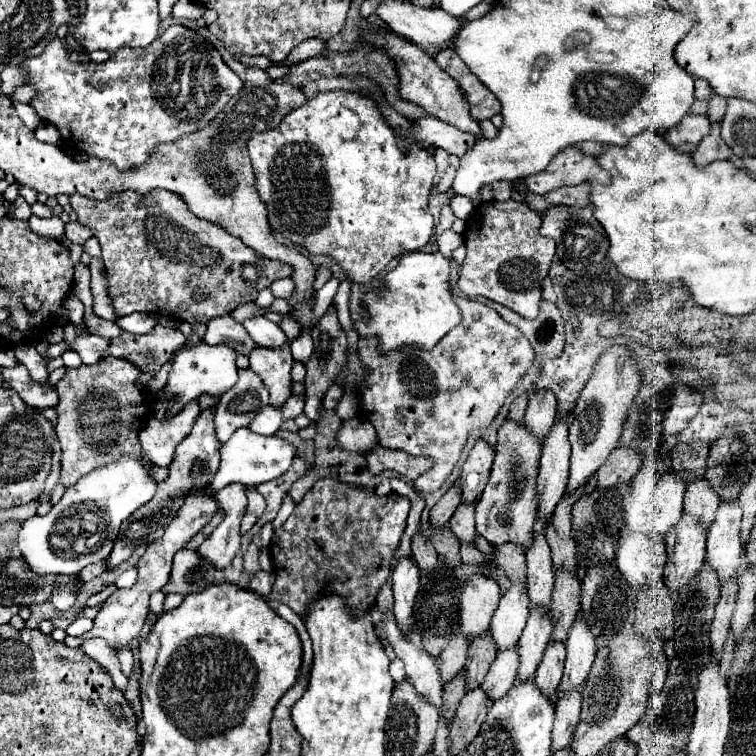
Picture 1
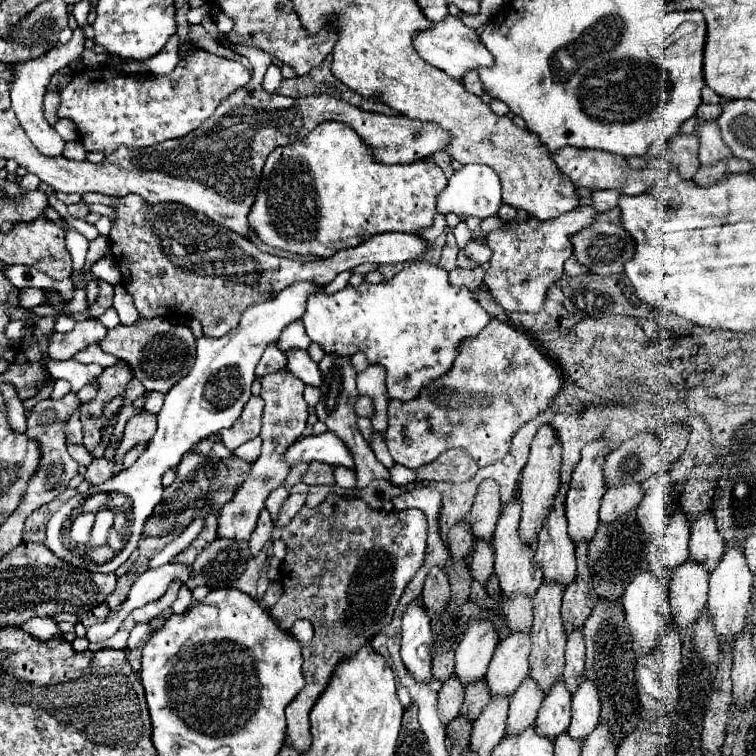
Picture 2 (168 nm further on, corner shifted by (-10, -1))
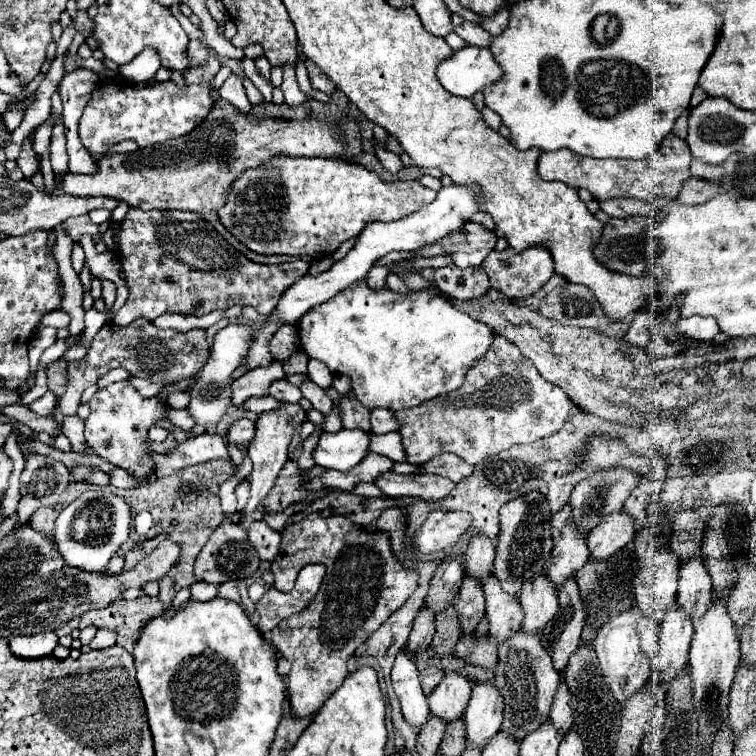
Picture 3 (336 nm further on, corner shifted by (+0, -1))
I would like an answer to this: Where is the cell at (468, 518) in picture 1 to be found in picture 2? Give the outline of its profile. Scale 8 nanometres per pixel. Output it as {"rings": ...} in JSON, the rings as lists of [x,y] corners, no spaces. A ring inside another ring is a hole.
{"rings":[[[478,541],[474,545],[474,553],[470,557],[470,575],[474,581],[486,585],[490,575],[494,573],[494,551],[492,547],[488,547],[484,541]]]}

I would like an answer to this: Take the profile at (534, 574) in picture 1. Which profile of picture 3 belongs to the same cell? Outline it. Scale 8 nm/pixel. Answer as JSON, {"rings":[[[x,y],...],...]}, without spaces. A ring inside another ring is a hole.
{"rings":[[[518,629],[510,639],[500,643],[498,651],[500,651],[500,657],[494,669],[494,677],[496,677],[496,683],[500,683],[500,691],[504,691],[504,699],[506,699],[502,729],[512,731],[512,735],[520,735],[522,739],[522,735],[528,735],[528,731],[534,731],[538,723],[550,715],[550,705],[556,693],[556,683],[560,673],[554,669],[552,657],[542,647],[540,633]]]}

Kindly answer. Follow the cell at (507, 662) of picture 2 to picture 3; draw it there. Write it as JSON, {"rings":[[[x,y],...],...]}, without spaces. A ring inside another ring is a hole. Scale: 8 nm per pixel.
{"rings":[[[476,681],[464,713],[466,741],[478,747],[500,729],[504,717],[504,697],[494,681]]]}

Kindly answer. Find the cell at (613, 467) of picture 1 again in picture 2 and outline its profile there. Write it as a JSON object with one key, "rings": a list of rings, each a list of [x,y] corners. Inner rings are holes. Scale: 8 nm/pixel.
{"rings":[[[638,483],[622,485],[622,487],[612,487],[602,497],[600,521],[616,523],[622,515],[628,515],[628,513],[636,511],[640,501],[642,501],[642,489],[640,489]]]}

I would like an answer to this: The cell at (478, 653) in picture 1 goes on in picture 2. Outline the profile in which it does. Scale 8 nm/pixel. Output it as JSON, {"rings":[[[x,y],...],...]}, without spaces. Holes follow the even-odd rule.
{"rings":[[[484,681],[472,683],[466,687],[466,697],[464,697],[460,715],[474,723],[478,719],[478,715],[482,713],[482,709],[486,707],[486,703],[490,703],[490,693],[486,689],[486,683]]]}

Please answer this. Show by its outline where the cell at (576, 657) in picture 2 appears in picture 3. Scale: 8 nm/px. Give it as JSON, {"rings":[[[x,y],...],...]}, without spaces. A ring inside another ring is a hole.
{"rings":[[[560,671],[560,685],[554,695],[552,711],[550,711],[552,723],[556,723],[556,729],[560,731],[560,737],[572,727],[572,709],[570,709],[570,689],[564,681],[564,671]]]}

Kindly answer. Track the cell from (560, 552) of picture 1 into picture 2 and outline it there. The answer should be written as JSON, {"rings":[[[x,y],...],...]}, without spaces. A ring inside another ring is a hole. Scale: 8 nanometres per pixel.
{"rings":[[[580,543],[576,549],[576,579],[562,597],[562,621],[566,635],[574,629],[582,629],[584,621],[590,617],[598,601],[598,595],[592,589],[592,577],[586,565],[586,557],[588,545]]]}

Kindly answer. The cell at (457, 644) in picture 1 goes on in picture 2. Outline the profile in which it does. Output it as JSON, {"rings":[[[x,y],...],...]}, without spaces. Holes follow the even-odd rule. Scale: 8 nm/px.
{"rings":[[[450,677],[438,693],[438,715],[442,717],[444,725],[448,725],[452,719],[458,717],[458,711],[462,707],[462,699],[464,699],[462,683],[458,679]]]}

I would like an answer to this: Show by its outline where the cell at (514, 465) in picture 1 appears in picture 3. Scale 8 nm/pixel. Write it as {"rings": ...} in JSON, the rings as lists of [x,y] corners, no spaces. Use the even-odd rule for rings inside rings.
{"rings":[[[494,573],[484,579],[484,593],[486,593],[486,617],[490,621],[488,633],[498,637],[502,643],[504,639],[512,637],[514,631],[522,625],[524,611],[520,599],[516,595],[508,595]]]}

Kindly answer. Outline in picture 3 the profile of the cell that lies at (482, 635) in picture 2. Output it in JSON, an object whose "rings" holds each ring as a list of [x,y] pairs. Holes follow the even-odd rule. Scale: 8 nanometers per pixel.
{"rings":[[[446,673],[440,685],[428,697],[430,713],[442,717],[446,723],[464,715],[464,707],[470,699],[472,681],[462,673]]]}

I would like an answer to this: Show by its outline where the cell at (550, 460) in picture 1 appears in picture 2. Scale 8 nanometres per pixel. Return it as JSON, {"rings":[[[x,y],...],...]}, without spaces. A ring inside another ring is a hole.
{"rings":[[[558,499],[554,501],[550,519],[540,531],[534,559],[544,575],[544,581],[558,583],[562,589],[566,589],[574,581],[574,543],[566,531],[566,517]]]}

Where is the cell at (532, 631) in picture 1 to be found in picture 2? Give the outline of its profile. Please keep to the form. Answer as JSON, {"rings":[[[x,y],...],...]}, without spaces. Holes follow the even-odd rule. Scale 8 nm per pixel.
{"rings":[[[526,677],[514,697],[510,699],[510,711],[508,711],[508,721],[506,721],[506,735],[518,735],[526,731],[526,727],[532,727],[536,723],[538,707],[542,705],[542,691],[538,685]]]}

